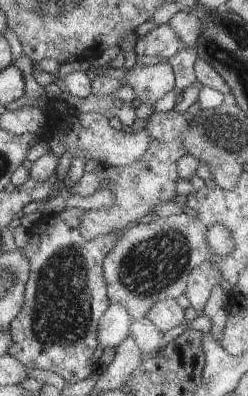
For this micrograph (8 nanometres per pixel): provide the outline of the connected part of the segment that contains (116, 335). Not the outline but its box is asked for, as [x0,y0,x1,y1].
[98,302,132,347]

